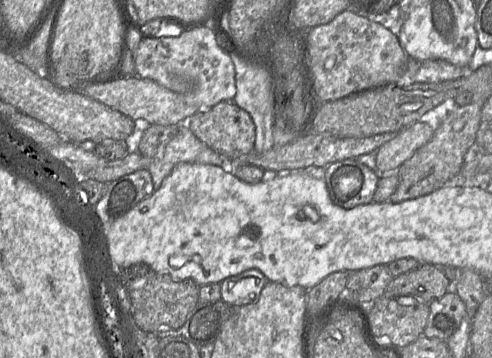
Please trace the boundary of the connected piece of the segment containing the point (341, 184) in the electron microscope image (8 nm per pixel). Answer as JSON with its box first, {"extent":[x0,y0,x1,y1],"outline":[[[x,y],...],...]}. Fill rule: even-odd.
{"extent":[324,159,379,209],"outline":[[[346,159],[325,167],[324,180],[331,201],[344,209],[373,202],[379,174],[359,163]]]}

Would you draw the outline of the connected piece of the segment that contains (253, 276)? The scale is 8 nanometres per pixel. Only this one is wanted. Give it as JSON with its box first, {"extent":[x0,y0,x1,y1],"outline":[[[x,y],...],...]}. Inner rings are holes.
{"extent":[220,269,267,305],"outline":[[[257,269],[228,277],[220,283],[221,300],[231,305],[255,302],[267,282],[267,277]]]}

